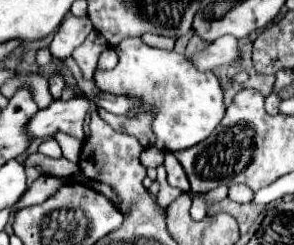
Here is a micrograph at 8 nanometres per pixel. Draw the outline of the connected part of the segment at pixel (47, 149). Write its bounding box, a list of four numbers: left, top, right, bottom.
[38,138,62,158]

